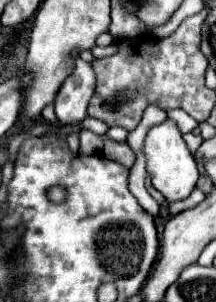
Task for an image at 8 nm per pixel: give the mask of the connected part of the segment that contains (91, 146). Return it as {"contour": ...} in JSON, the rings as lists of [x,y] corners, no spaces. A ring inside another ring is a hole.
{"contour":[[[88,128],[80,130],[80,152],[78,154],[92,154],[92,152],[102,152],[104,138],[96,136]]]}

